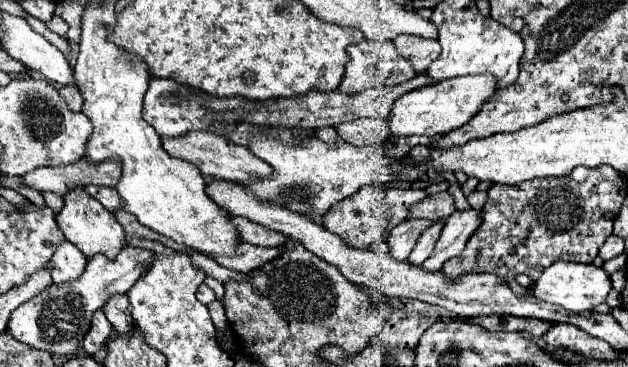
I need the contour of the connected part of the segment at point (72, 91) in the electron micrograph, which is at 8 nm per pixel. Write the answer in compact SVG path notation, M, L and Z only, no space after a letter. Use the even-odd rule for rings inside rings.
M63 85L59 87L59 93L63 95L63 99L67 101L67 105L73 109L73 111L79 111L81 105L83 105L83 97L79 93L79 89L75 85Z

